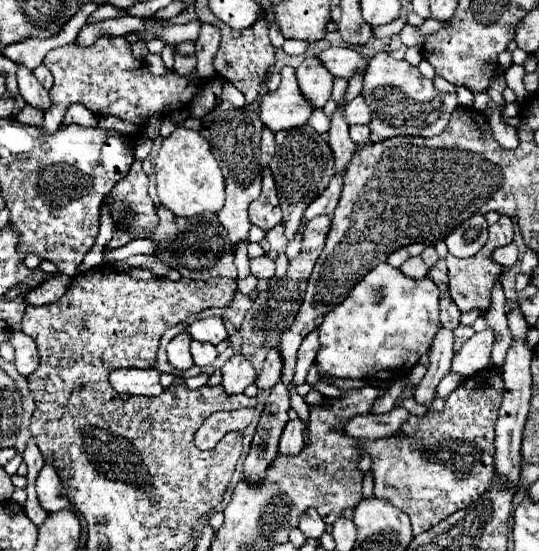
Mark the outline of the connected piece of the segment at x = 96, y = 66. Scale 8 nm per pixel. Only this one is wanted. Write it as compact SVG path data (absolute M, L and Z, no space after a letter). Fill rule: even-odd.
M99 36L91 46L81 46L75 40L53 48L45 56L45 66L51 70L55 84L49 90L51 106L45 110L43 126L57 130L69 106L83 104L87 110L99 116L117 116L137 128L147 126L153 116L169 116L183 108L191 96L197 94L197 74L181 76L173 70L164 76L153 76L143 60L137 60L131 52L131 42L125 36Z

